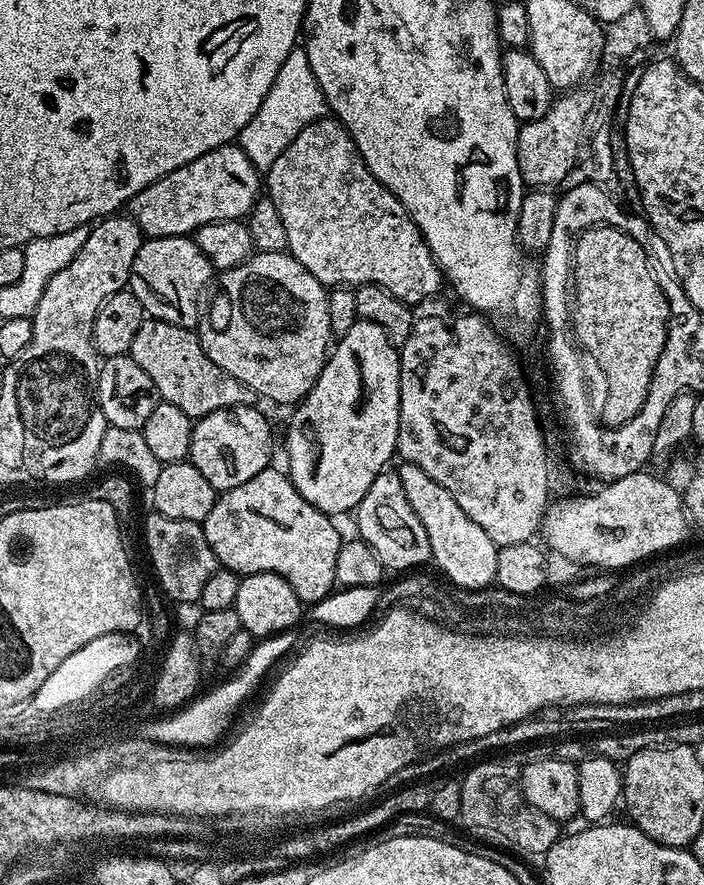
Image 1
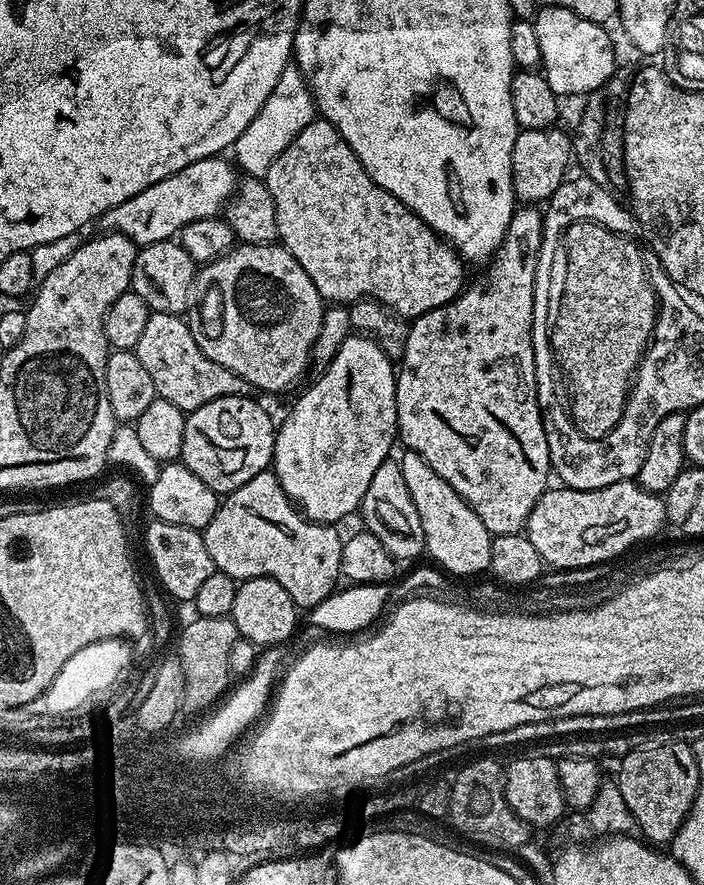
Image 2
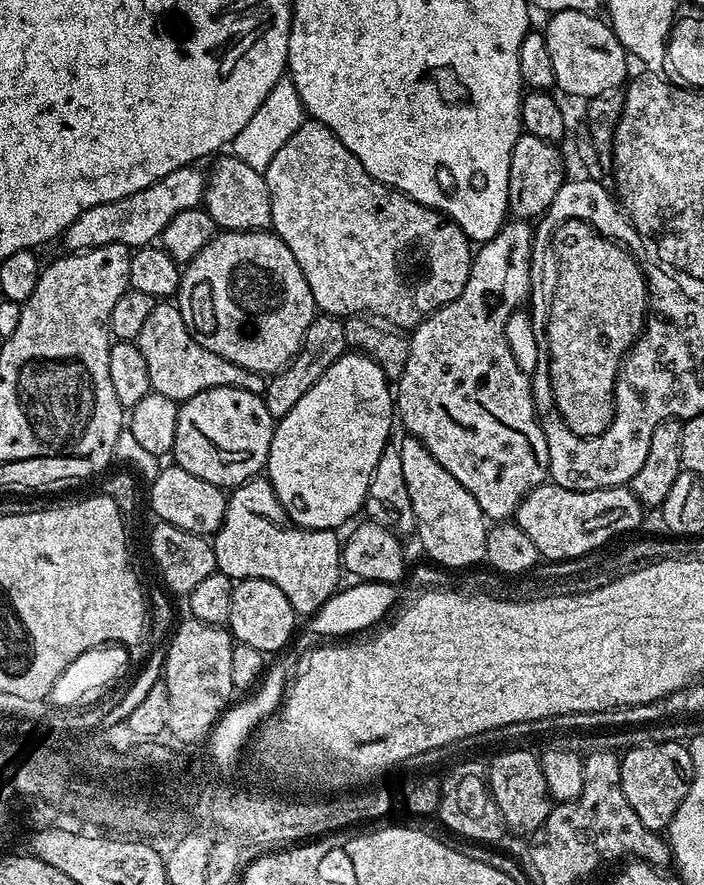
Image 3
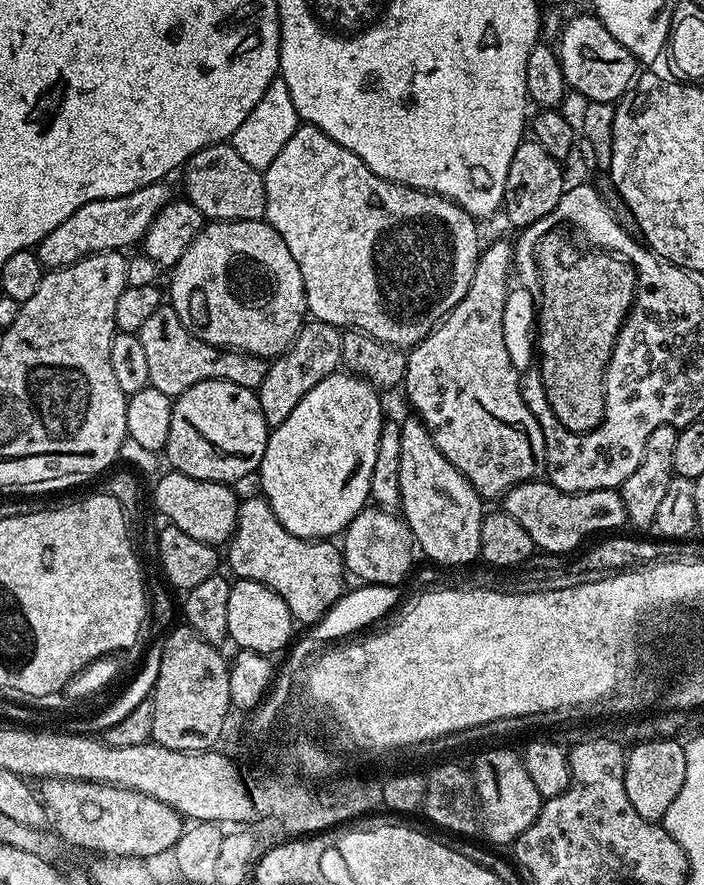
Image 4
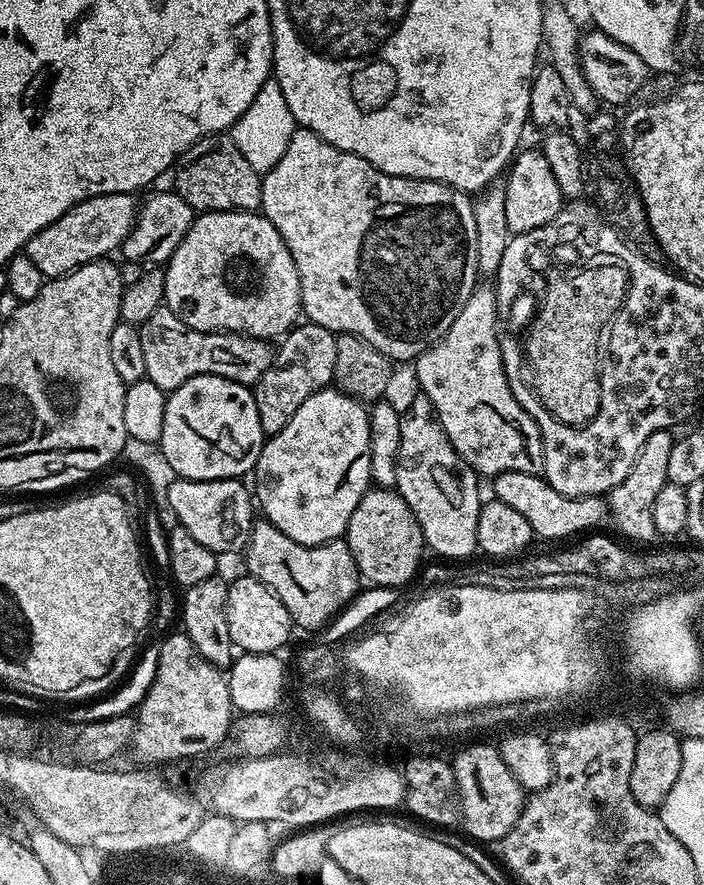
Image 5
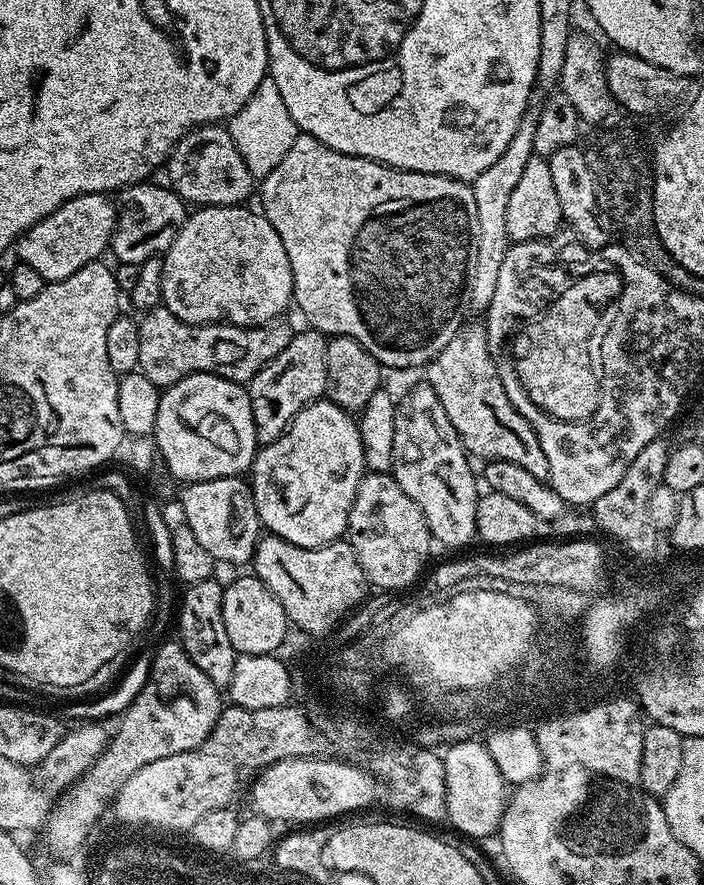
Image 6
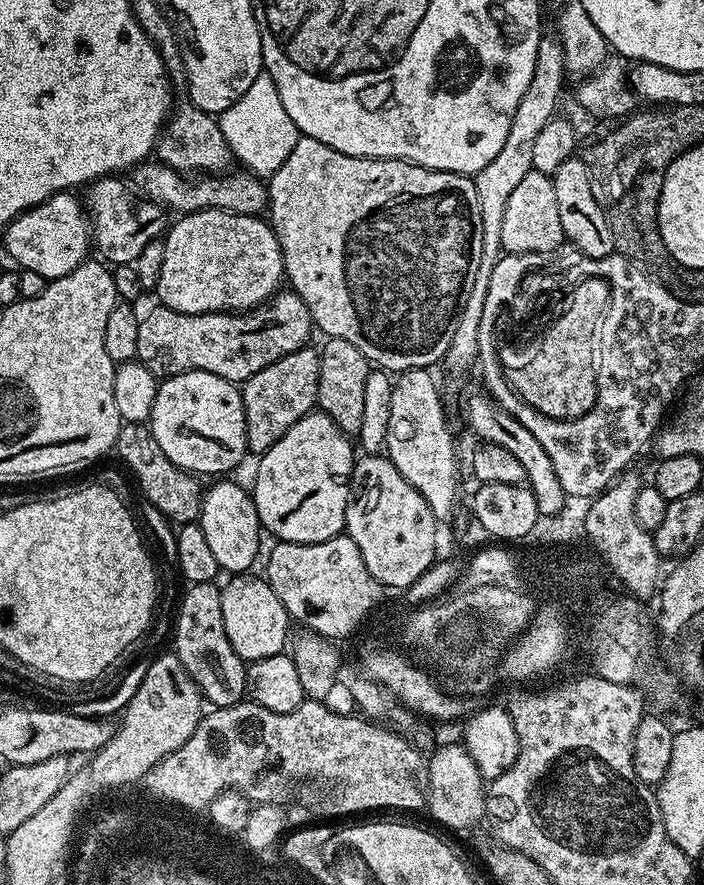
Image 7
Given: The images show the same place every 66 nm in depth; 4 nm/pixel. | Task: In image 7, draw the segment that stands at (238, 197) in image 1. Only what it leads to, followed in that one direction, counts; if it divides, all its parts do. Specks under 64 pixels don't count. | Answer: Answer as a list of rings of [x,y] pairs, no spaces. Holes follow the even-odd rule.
[[[71,191],[54,194],[46,202],[38,206],[29,208],[20,216],[15,216],[9,223],[8,228],[2,233],[4,248],[8,251],[8,256],[14,263],[26,271],[34,271],[40,274],[46,281],[57,280],[66,274],[70,274],[85,260],[89,259],[92,243],[92,229],[88,219],[87,211],[79,199],[76,200]]]

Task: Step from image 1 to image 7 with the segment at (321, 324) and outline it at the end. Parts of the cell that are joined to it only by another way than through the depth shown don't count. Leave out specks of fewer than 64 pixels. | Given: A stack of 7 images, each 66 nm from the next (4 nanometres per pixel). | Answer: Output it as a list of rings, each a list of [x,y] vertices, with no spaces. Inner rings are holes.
[[[202,208],[177,220],[163,237],[162,274],[154,289],[163,307],[182,314],[249,312],[281,291],[284,259],[276,231],[267,219]]]

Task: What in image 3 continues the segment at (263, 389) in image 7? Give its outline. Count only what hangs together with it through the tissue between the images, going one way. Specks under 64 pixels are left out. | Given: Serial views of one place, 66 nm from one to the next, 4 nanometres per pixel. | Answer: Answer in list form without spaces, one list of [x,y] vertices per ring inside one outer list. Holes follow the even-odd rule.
[[[318,314],[314,322],[306,326],[306,334],[296,357],[265,383],[262,395],[266,410],[270,410],[273,421],[281,420],[286,414],[290,414],[290,410],[294,410],[295,404],[302,399],[302,394],[306,394],[306,390],[310,390],[310,386],[314,386],[314,382],[318,382],[318,378],[326,374],[326,370],[330,370],[332,363],[343,356],[347,348],[344,320],[339,316]]]

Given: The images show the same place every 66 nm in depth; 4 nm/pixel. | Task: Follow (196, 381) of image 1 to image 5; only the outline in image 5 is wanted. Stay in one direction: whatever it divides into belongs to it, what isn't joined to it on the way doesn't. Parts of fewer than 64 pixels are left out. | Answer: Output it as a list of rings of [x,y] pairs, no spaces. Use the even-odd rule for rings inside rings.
[[[162,306],[146,318],[144,324],[139,325],[140,337],[142,338],[142,350],[146,357],[146,378],[154,382],[165,394],[173,392],[182,382],[186,382],[195,376],[221,376],[230,378],[239,384],[249,386],[255,385],[257,380],[266,374],[266,370],[272,364],[274,348],[267,340],[259,340],[253,336],[241,336],[238,332],[203,332],[194,330],[186,326],[176,315],[171,312],[167,306]]]

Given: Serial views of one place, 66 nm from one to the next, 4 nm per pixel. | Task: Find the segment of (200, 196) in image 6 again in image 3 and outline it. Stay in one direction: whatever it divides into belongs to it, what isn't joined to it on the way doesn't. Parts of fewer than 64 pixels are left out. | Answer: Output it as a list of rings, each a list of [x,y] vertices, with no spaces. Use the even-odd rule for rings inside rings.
[[[231,154],[217,155],[212,162],[212,169],[206,172],[202,207],[210,214],[210,218],[214,218],[217,229],[225,232],[262,232],[271,229],[270,190],[264,181],[264,173],[254,170],[254,166],[246,166],[246,162]]]

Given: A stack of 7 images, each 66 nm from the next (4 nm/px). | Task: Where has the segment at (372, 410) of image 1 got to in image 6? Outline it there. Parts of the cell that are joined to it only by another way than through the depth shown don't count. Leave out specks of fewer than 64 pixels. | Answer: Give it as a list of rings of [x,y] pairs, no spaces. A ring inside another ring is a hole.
[[[321,398],[305,406],[278,439],[257,451],[250,469],[250,487],[260,523],[271,535],[294,546],[321,548],[333,544],[347,533],[350,510],[354,506],[360,480],[365,475],[359,423],[353,413],[338,407],[332,400]]]

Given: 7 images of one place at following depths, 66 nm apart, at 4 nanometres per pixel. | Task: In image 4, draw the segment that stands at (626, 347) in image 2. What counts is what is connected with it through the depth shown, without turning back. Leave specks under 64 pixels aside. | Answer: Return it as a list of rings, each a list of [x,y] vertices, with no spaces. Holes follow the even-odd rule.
[[[561,234],[548,236],[546,243],[535,249],[535,267],[540,267],[540,290],[538,289],[538,371],[544,393],[548,399],[550,411],[572,432],[591,432],[597,428],[604,417],[604,372],[608,369],[608,362],[612,357],[612,345],[616,339],[617,324],[628,319],[633,303],[638,295],[638,273],[631,263],[623,256],[615,255],[610,251],[584,250],[584,253],[572,252],[568,240]]]

